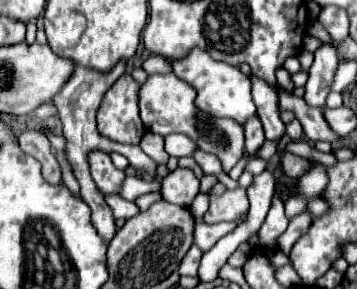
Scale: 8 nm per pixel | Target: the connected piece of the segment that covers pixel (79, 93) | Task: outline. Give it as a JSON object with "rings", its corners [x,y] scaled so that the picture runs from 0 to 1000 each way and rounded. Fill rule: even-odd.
{"rings":[[[356,204],[333,211],[311,246],[261,246],[255,232],[216,232],[210,239],[210,260],[199,260],[199,280],[188,280],[188,301],[176,301],[176,315],[148,343],[148,356],[160,356],[160,377],[165,377],[165,405],[171,405],[171,426],[176,426],[176,467],[188,481],[188,536],[193,536],[193,557],[204,571],[204,606],[216,612],[221,640],[227,640],[227,689],[255,716],[255,765],[261,765],[261,785],[272,792],[272,806],[289,820],[294,841],[305,841],[322,806],[328,806],[328,779],[322,779],[322,758],[317,758],[317,737],[311,723],[300,716],[294,689],[283,689],[277,675],[277,654],[266,647],[261,619],[252,606],[249,567],[244,561],[244,529],[261,522],[261,516],[283,516],[283,522],[303,533],[325,526],[350,540],[361,564],[384,585],[406,585],[412,599],[423,599],[434,612],[434,578],[440,564],[429,550],[417,550],[389,502],[356,502],[339,495],[322,495],[322,488],[305,488],[300,474],[277,467],[272,453],[272,433],[266,433],[266,398],[272,398],[272,377],[289,349],[289,329],[294,315],[356,246]]]}

